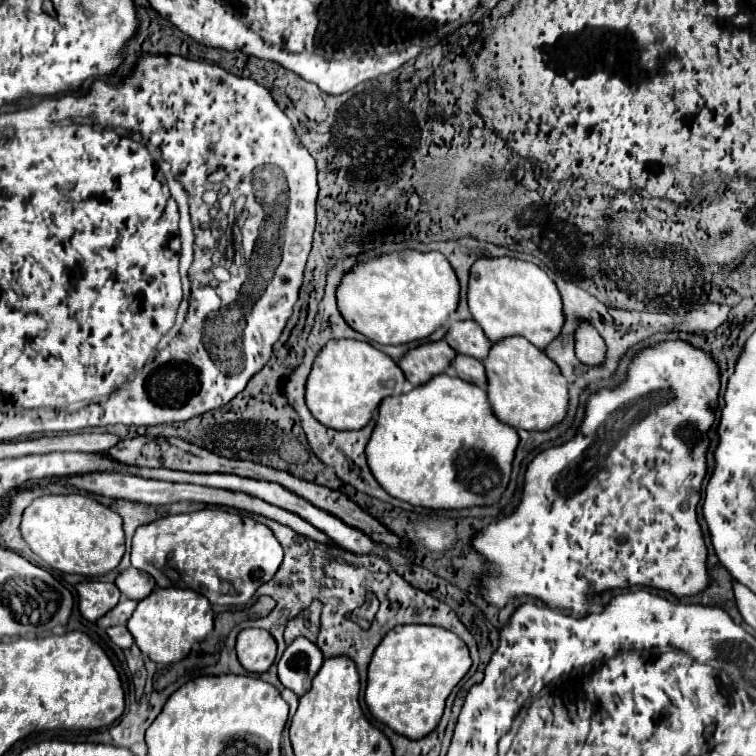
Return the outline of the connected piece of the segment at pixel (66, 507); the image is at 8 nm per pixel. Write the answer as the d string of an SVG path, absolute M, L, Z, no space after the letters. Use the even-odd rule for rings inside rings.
M46 494L36 498L22 516L22 538L48 566L82 576L102 576L114 570L124 556L120 516L86 494Z

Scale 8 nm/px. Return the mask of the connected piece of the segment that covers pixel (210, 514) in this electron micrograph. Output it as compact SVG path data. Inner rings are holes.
M220 508L164 516L136 528L132 538L132 566L154 576L156 584L198 590L212 604L246 604L260 584L274 578L284 550L262 522Z

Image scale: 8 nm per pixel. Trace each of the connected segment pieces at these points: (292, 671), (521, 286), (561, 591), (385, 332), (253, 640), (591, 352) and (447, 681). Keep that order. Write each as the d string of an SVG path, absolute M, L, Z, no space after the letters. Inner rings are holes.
M300 636L286 646L278 662L278 678L286 688L302 696L310 688L310 682L318 674L322 662L322 650L308 638Z
M480 258L470 272L468 306L492 344L508 336L524 336L538 348L554 342L564 326L564 304L554 280L536 264L516 258Z
M674 340L674 342L660 342L658 346L642 350L634 362L630 364L628 370L628 380L616 388L616 390L602 390L596 396L588 400L586 416L584 422L570 442L544 450L540 452L528 466L526 470L526 484L524 484L524 494L520 506L514 510L512 516L502 518L500 522L490 524L476 540L472 542L474 548L490 562L490 574L482 578L482 598L496 606L502 608L510 598L518 594L530 594L540 600L544 600L552 608L568 608L576 614L588 612L588 602L592 600L594 592L604 592L604 590L625 589L627 586L652 586L652 588L662 588L668 590L676 596L690 596L702 592L710 578L706 572L706 546L702 540L700 524L696 522L696 504L700 500L700 484L706 476L706 450L710 444L708 432L714 424L714 412L718 408L718 390L720 390L720 380L718 380L718 366L700 348L694 348L692 344L684 340ZM678 440L686 442L688 448L678 448Z
M414 250L390 252L370 262L360 262L358 266L354 266L354 270L348 272L348 276L344 276L336 298L344 320L348 320L348 324L352 324L354 330L364 334L372 342L408 344L428 338L444 322L450 320L460 302L460 282L456 278L454 268L440 252L428 252L428 254L420 254Z
M246 628L236 638L236 652L248 672L266 672L276 658L276 640L266 630Z
M584 324L584 328L580 328L580 332L576 332L576 356L586 366L604 364L606 344L598 336L596 328L588 328L588 324Z
M428 624L396 626L378 644L368 666L366 704L380 722L402 736L428 736L442 718L448 694L466 676L470 666L468 646L450 630Z

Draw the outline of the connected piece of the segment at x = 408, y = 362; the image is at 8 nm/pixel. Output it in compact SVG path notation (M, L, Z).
M430 342L410 350L398 364L412 386L426 384L430 378L446 372L458 352L448 346L448 342Z

